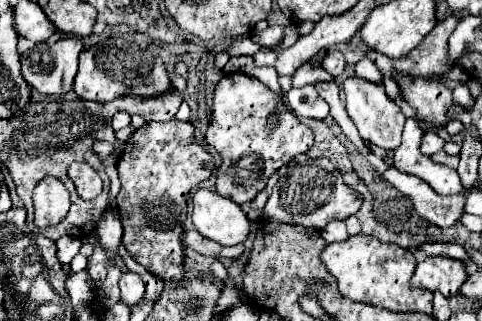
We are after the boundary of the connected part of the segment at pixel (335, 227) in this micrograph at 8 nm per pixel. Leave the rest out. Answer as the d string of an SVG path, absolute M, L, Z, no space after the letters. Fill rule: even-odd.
M332 221L322 229L322 237L332 243L332 241L346 241L348 239L348 231L344 221Z

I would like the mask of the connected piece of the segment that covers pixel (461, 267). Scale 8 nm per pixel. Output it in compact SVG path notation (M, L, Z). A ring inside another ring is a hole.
M426 257L416 265L412 285L440 291L444 297L452 297L460 291L466 279L466 263L452 257Z

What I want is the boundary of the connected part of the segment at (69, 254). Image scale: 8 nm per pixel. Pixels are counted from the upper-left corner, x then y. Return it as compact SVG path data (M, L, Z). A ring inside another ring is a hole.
M62 237L62 239L58 239L58 241L56 241L58 259L68 265L68 263L74 259L74 255L80 251L80 245L82 245L82 241L78 241L78 239L74 239L74 237Z

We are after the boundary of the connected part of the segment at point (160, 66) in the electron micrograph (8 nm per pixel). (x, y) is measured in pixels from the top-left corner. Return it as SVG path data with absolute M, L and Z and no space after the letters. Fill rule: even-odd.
M128 35L128 37L110 37L104 43L84 49L80 57L80 69L74 81L74 93L86 101L108 103L114 101L116 97L126 97L126 95L150 99L154 95L172 91L174 85L168 77L162 57L154 55L146 47L140 47L138 43L140 41Z

